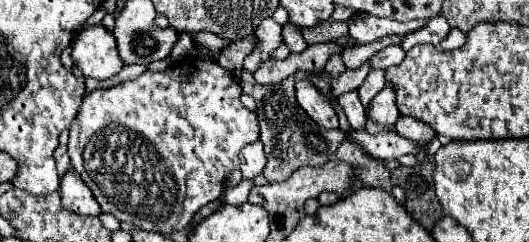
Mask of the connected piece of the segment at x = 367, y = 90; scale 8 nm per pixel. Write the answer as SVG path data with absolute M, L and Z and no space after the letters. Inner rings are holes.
M371 68L371 70L369 70L369 74L367 74L367 78L365 78L365 82L359 86L359 90L357 90L357 92L359 92L359 98L361 98L361 102L363 102L363 106L365 106L365 108L369 106L369 100L385 88L383 74L385 74L383 70Z

